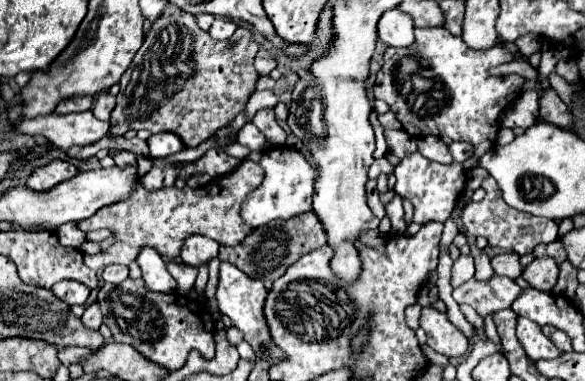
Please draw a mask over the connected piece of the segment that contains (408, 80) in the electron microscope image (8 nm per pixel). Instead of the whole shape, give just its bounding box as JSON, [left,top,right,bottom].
[375,27,525,169]

